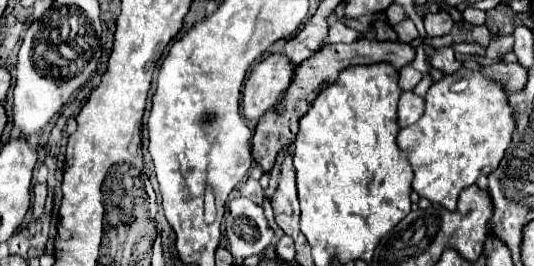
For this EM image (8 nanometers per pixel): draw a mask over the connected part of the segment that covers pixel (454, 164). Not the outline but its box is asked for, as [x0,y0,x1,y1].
[397,68,515,210]

